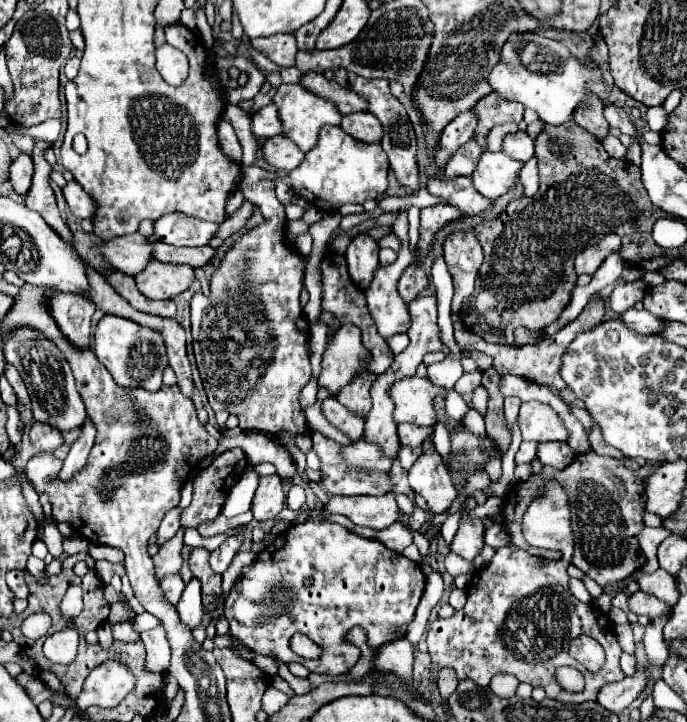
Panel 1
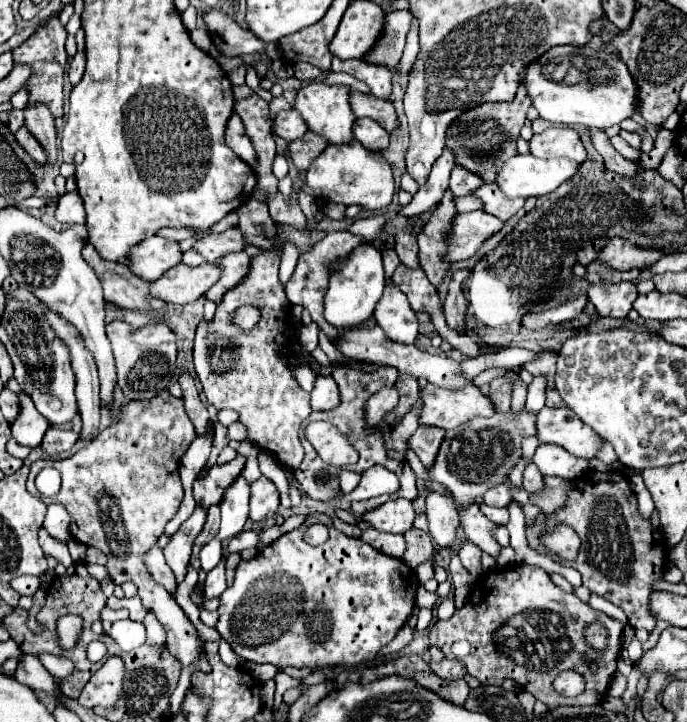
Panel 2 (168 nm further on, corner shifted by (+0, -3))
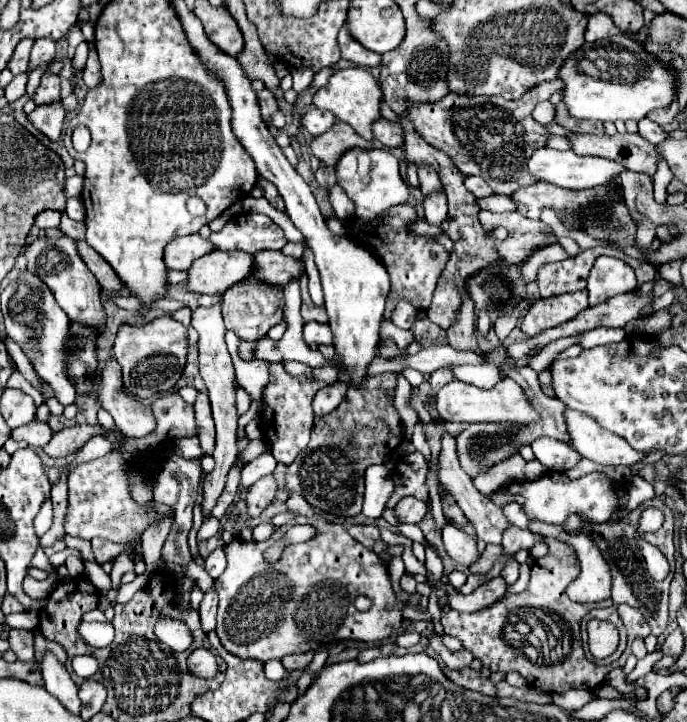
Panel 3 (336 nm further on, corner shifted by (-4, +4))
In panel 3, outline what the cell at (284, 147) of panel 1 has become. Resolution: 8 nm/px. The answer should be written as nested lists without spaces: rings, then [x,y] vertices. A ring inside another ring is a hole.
[[[335,123],[327,133],[321,133],[319,137],[313,137],[311,141],[311,153],[323,163],[323,165],[335,165],[343,151],[351,147],[367,147],[371,149],[373,143],[359,137],[347,123]]]

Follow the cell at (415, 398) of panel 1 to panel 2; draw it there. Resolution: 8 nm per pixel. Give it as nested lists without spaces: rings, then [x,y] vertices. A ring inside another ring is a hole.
[[[427,384],[421,390],[421,400],[421,424],[443,430],[453,430],[471,418],[489,418],[497,412],[491,398],[485,396],[477,386],[465,388],[463,392],[451,392],[435,384]]]

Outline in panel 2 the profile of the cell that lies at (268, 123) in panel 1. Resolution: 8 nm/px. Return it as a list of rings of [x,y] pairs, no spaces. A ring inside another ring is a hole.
[[[289,110],[289,112],[279,112],[273,118],[273,132],[281,138],[285,138],[287,142],[293,142],[297,138],[301,138],[307,132],[307,124],[303,120],[303,116],[297,110]]]

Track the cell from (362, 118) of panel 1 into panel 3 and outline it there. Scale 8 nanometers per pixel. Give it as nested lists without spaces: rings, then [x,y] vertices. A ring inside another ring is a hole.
[[[379,117],[373,123],[373,137],[383,147],[399,147],[399,145],[403,145],[403,131],[401,131],[401,127],[391,123],[391,121],[387,121],[385,117]]]

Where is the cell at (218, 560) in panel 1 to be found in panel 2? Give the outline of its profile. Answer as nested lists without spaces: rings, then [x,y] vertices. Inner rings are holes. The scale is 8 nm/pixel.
[[[221,560],[205,580],[205,598],[217,598],[221,592],[225,592],[227,582],[225,582],[225,560]]]

